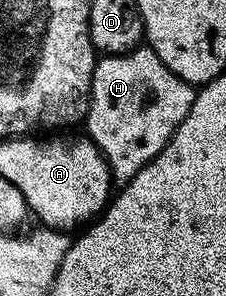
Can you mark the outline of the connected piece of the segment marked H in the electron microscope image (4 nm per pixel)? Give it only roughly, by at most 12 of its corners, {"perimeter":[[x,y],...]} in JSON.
{"perimeter":[[149,46],[95,62],[86,135],[134,178],[195,101]]}

